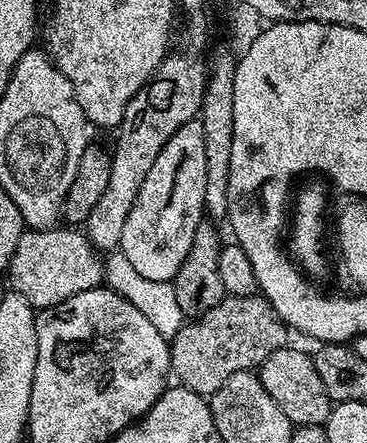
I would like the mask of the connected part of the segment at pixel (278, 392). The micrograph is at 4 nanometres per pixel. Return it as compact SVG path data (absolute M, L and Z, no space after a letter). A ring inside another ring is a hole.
M292 346L274 349L274 353L260 363L260 384L270 397L274 397L274 405L278 405L278 409L282 409L282 413L286 413L288 420L296 427L323 425L328 422L333 401L326 393L326 385L322 385L322 377L318 377L318 369L314 369L312 355Z

